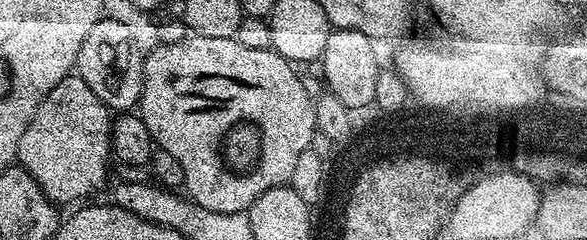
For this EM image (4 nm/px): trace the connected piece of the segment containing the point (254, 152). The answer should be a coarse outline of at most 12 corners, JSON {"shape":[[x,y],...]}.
{"shape":[[144,54],[139,115],[207,211],[286,184],[318,131],[294,62]]}

